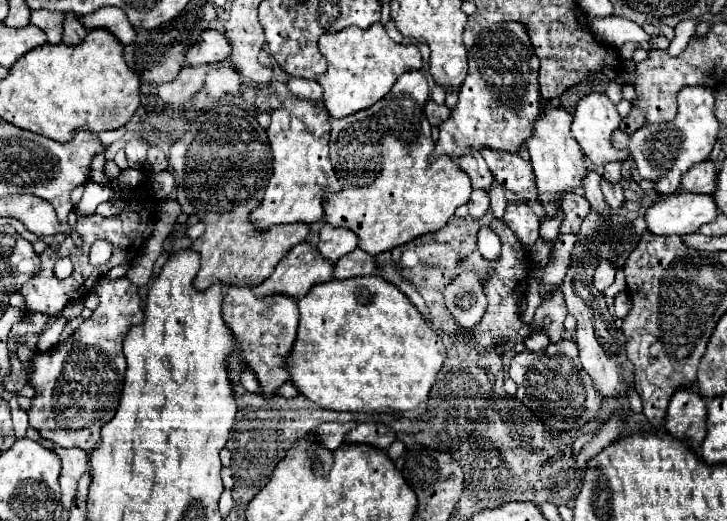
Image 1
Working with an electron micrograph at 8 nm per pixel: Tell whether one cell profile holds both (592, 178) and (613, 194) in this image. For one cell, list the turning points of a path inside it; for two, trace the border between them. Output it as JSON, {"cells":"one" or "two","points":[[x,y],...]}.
{"cells":"two","points":[[603,178],[601,182],[601,190],[603,191],[603,196],[606,200],[606,203],[608,203],[608,205],[613,210]]}

